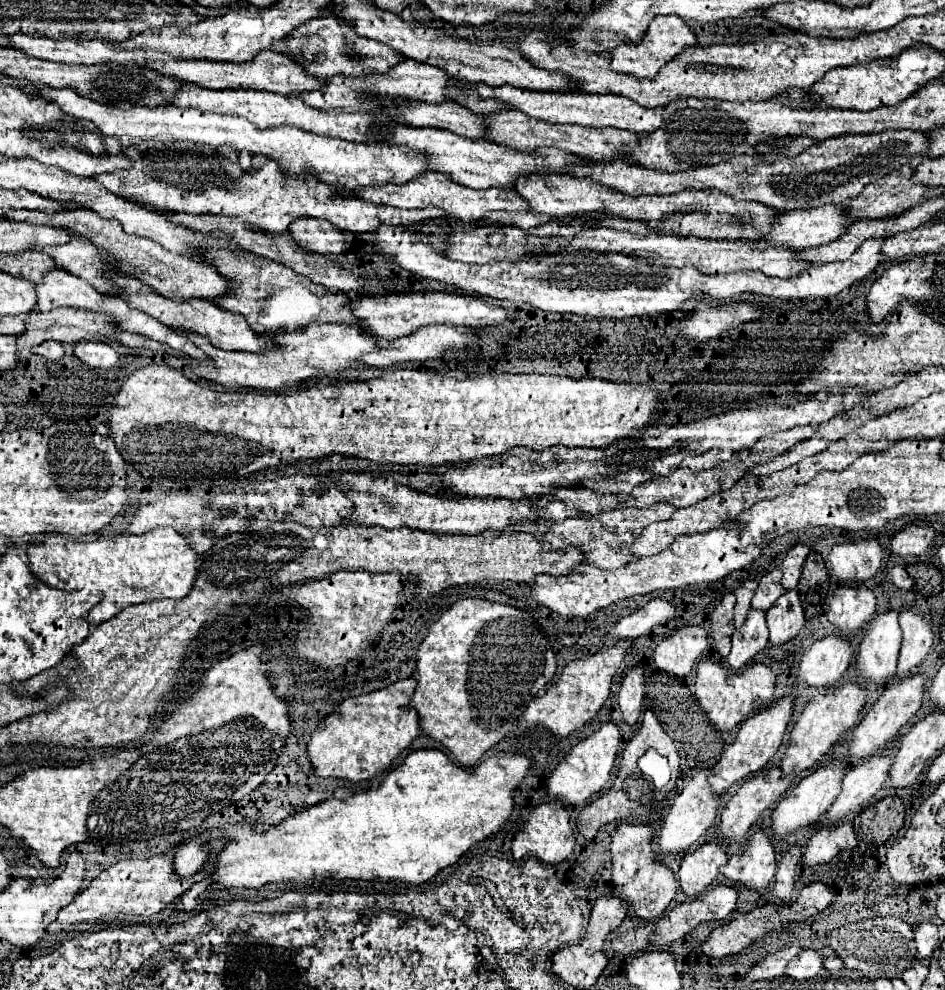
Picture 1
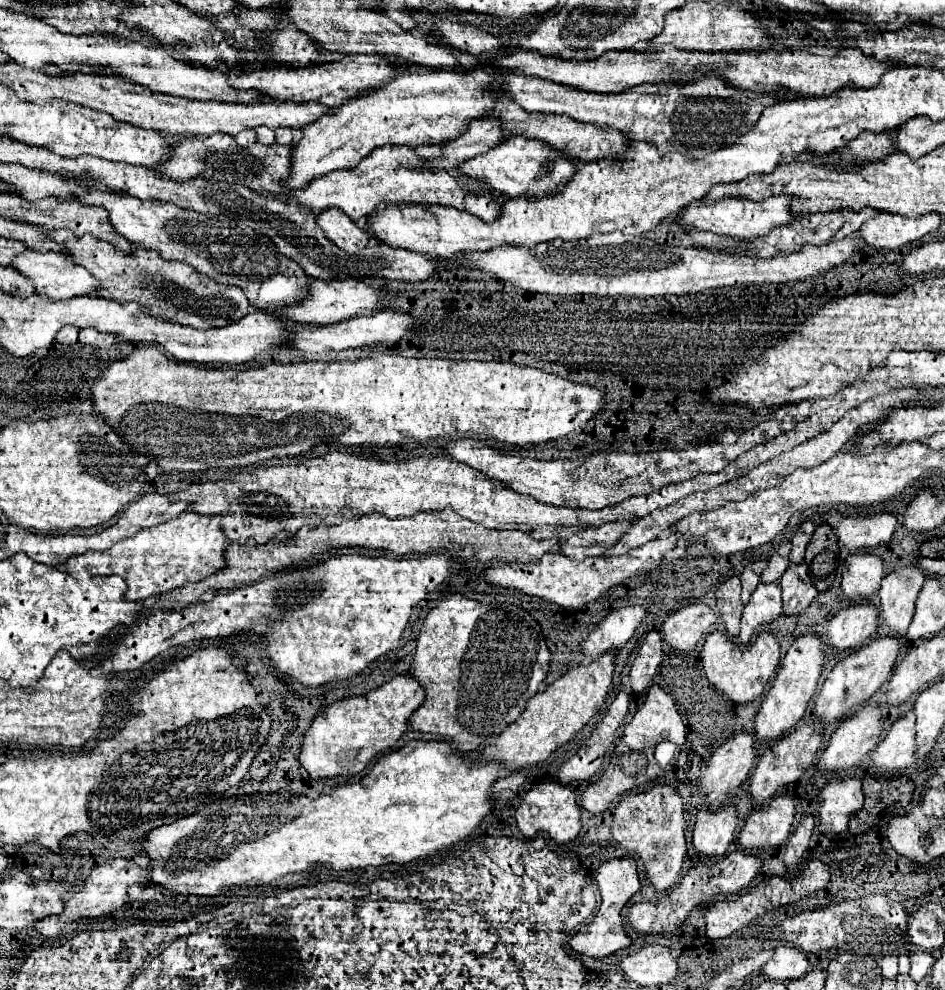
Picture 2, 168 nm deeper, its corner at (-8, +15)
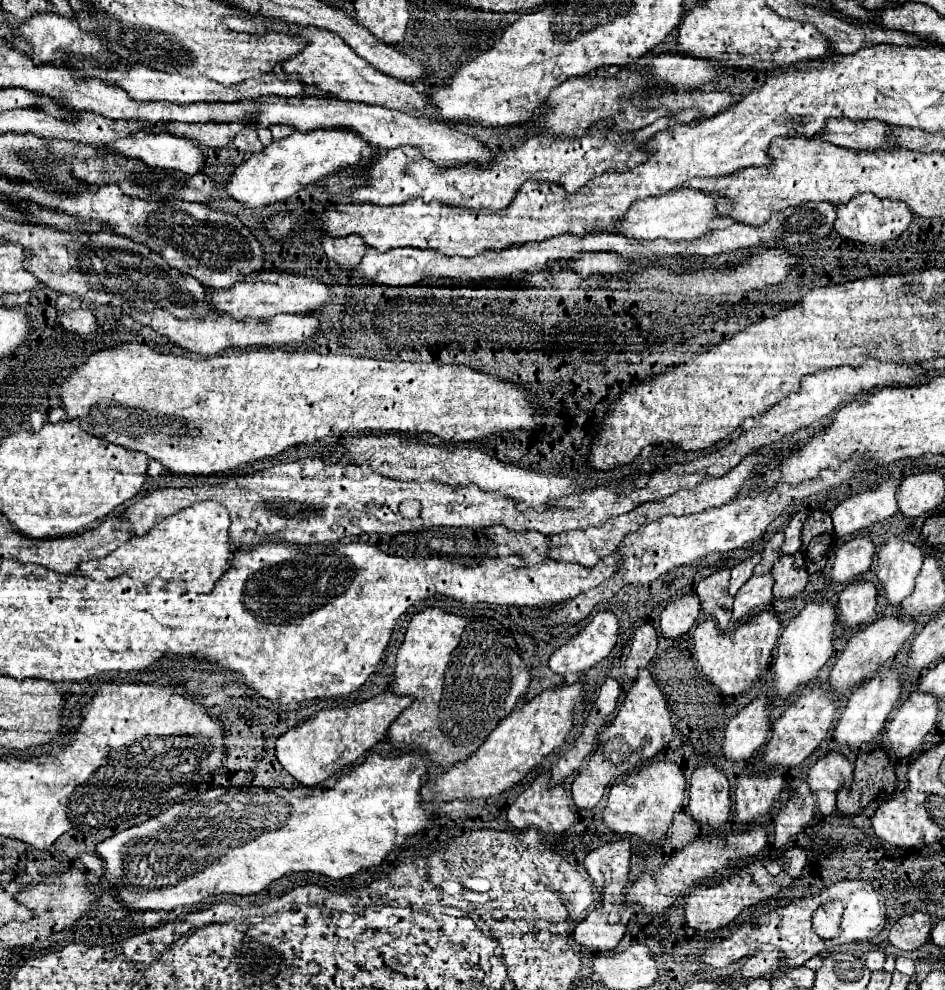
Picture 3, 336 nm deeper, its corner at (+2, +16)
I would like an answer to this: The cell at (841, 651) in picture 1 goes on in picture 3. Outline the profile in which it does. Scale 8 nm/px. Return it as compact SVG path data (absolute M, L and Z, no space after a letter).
M862 582L862 584L850 584L846 586L840 596L838 596L838 622L852 630L856 626L868 624L874 618L876 610L876 586L872 582Z

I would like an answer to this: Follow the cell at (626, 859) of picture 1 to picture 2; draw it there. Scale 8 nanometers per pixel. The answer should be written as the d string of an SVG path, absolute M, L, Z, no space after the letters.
M654 785L642 793L628 793L616 805L612 815L612 835L634 857L640 857L648 879L658 891L666 891L680 879L686 855L684 839L684 803L680 793L668 785Z

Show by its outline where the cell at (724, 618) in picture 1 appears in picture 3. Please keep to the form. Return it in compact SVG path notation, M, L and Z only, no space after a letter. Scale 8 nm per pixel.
M718 570L696 586L702 612L712 616L720 630L726 630L732 618L732 596L728 594L728 580L730 570Z

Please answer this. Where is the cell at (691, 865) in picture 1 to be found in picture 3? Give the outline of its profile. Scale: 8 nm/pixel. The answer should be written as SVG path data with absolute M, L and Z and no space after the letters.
M698 766L690 780L688 810L700 828L718 830L728 822L732 802L730 786L722 770L714 766Z

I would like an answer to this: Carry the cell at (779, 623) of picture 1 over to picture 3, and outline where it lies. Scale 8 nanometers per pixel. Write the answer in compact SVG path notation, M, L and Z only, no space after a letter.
M796 552L792 556L780 556L774 562L772 576L774 576L776 600L796 598L806 588L806 570L804 570L802 552Z

